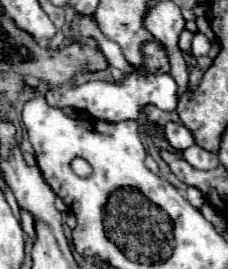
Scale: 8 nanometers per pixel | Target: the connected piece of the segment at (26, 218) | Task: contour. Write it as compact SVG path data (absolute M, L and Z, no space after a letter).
M27 210L21 212L21 226L23 226L23 230L25 230L27 236L35 238L35 218L33 218L31 212L27 212Z

